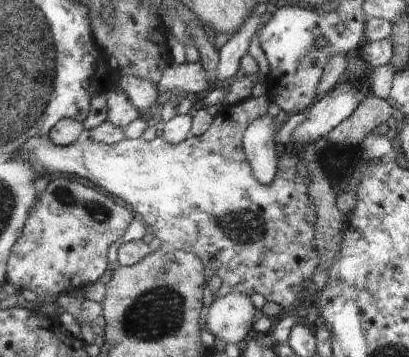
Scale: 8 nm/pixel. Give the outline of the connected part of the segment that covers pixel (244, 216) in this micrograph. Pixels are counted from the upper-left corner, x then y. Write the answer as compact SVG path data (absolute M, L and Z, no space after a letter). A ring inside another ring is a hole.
M262 92L236 105L222 106L214 111L212 125L202 135L182 139L180 143L168 143L158 134L152 141L126 137L114 145L106 145L92 141L89 131L83 130L79 139L67 146L54 145L49 135L33 137L32 141L27 141L16 154L28 159L36 173L44 173L44 176L64 173L82 177L102 187L106 193L112 193L116 199L124 201L124 204L128 204L129 208L137 213L146 230L160 239L162 252L185 251L199 257L206 266L209 282L206 289L211 294L210 299L204 298L206 309L219 297L232 292L244 295L257 293L263 295L266 301L288 307L292 303L284 301L296 299L298 291L306 287L304 283L312 277L318 265L318 255L314 247L316 217L308 199L310 177L300 163L296 151L287 151L282 158L277 159L278 171L270 185L256 181L247 161L243 150L244 131L252 121L266 115L270 103L271 100L264 97Z

